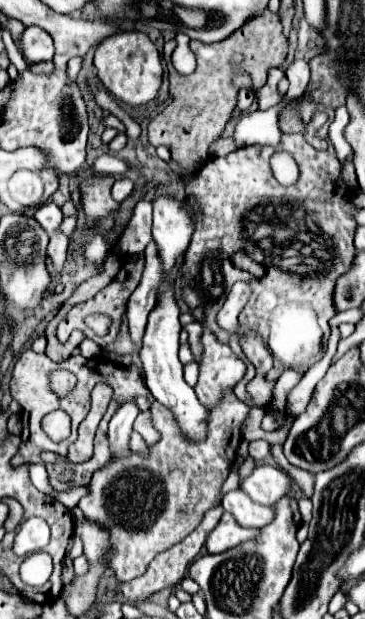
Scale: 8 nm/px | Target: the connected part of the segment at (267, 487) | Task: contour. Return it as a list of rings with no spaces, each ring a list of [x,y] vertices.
[[[257,466],[249,478],[243,480],[241,490],[249,494],[249,498],[257,504],[273,506],[283,496],[289,494],[291,488],[291,476],[275,466]]]

